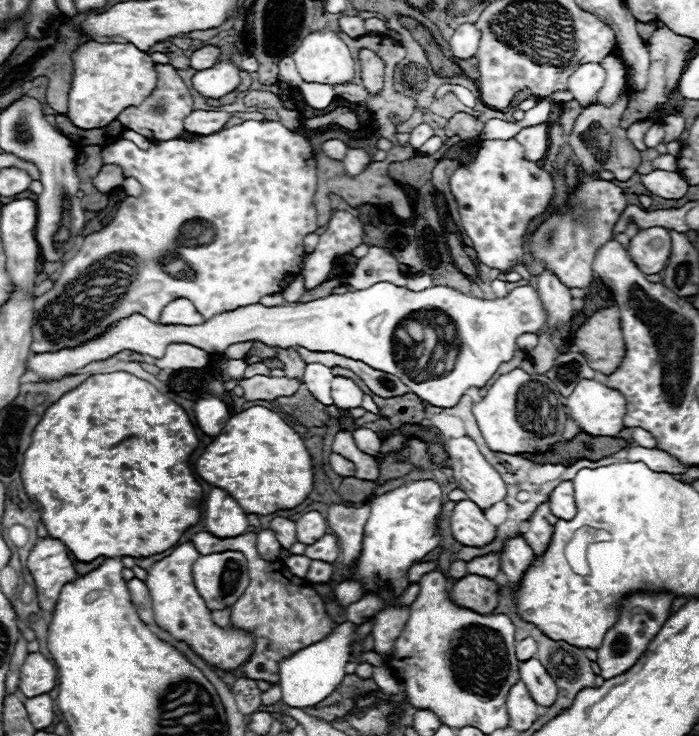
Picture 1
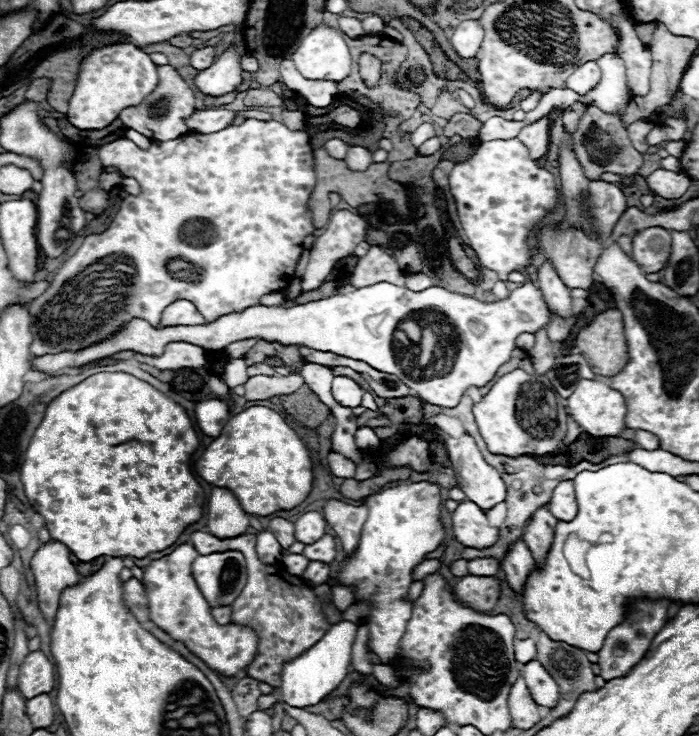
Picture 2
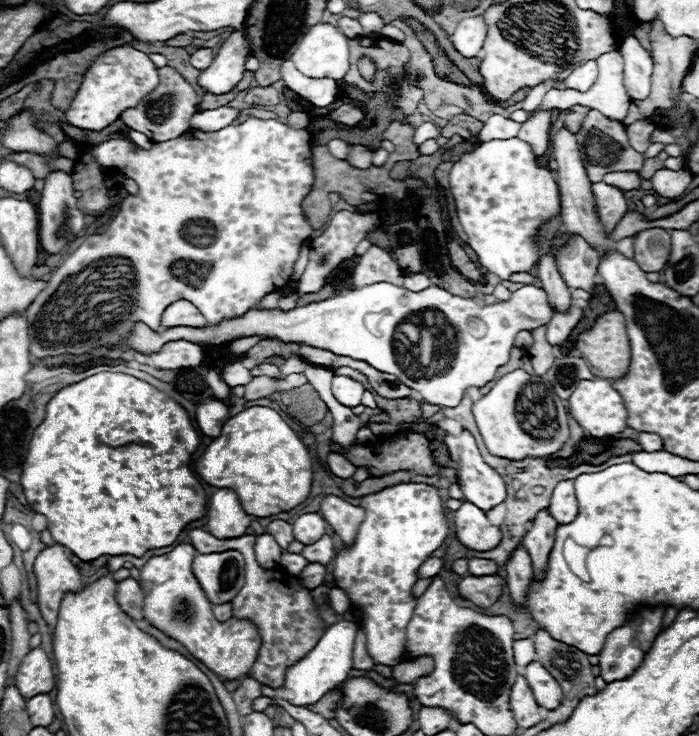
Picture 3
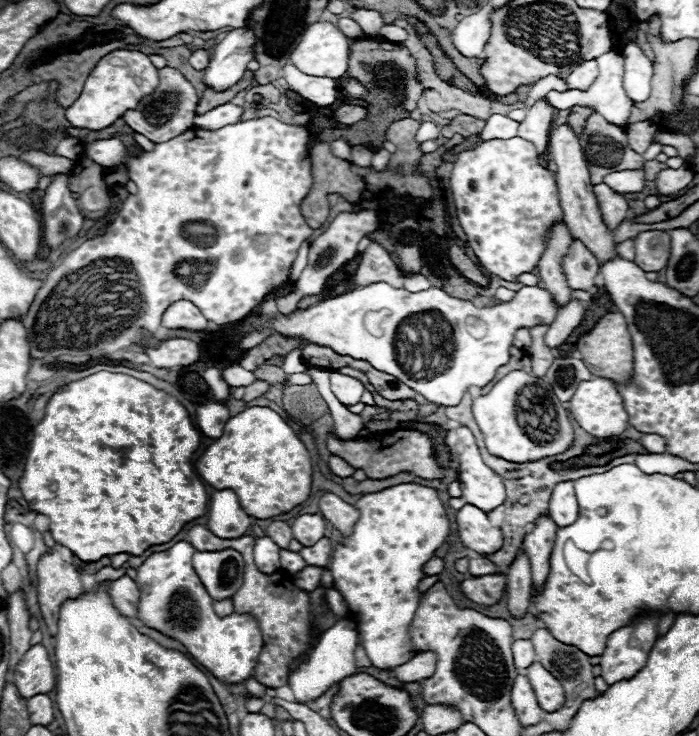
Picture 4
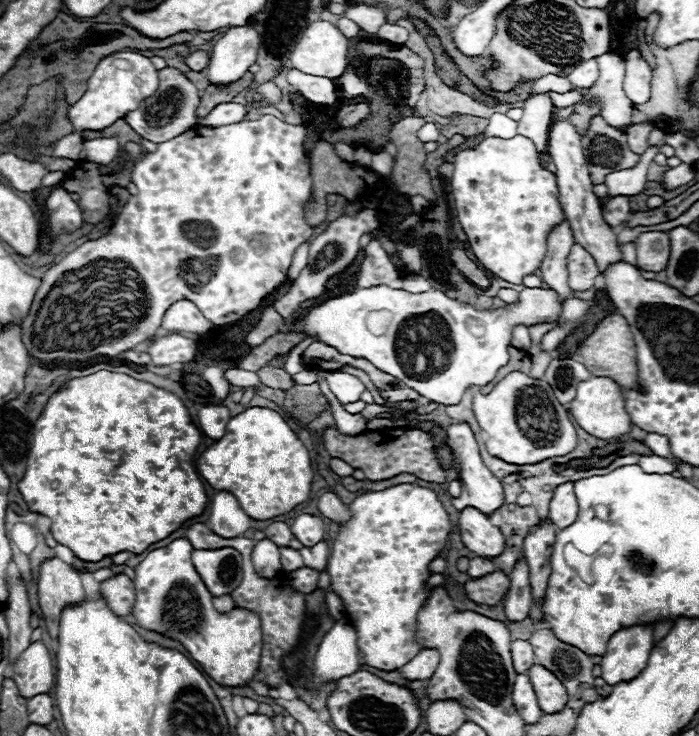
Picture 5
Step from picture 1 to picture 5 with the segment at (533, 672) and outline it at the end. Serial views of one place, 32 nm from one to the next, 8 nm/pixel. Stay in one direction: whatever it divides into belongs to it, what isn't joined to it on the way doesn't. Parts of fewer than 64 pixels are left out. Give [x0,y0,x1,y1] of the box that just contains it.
[526,664,568,714]

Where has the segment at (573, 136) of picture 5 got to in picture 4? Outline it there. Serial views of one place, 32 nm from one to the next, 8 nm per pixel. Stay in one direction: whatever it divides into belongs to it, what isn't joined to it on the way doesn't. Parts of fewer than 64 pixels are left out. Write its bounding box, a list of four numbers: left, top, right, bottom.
[548,124,618,266]

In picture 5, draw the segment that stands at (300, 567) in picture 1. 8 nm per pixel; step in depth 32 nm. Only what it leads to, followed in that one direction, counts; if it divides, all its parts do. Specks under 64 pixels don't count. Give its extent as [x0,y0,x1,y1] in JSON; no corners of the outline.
[280,546,304,570]

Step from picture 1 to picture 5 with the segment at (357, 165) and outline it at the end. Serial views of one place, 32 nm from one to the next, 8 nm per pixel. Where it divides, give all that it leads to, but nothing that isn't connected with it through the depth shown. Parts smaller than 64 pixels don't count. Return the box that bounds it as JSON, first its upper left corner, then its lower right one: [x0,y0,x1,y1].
[354,146,372,168]

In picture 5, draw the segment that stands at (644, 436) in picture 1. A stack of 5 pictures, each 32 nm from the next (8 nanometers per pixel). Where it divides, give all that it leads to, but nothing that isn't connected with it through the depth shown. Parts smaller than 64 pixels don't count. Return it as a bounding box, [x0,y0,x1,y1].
[644,432,678,460]

